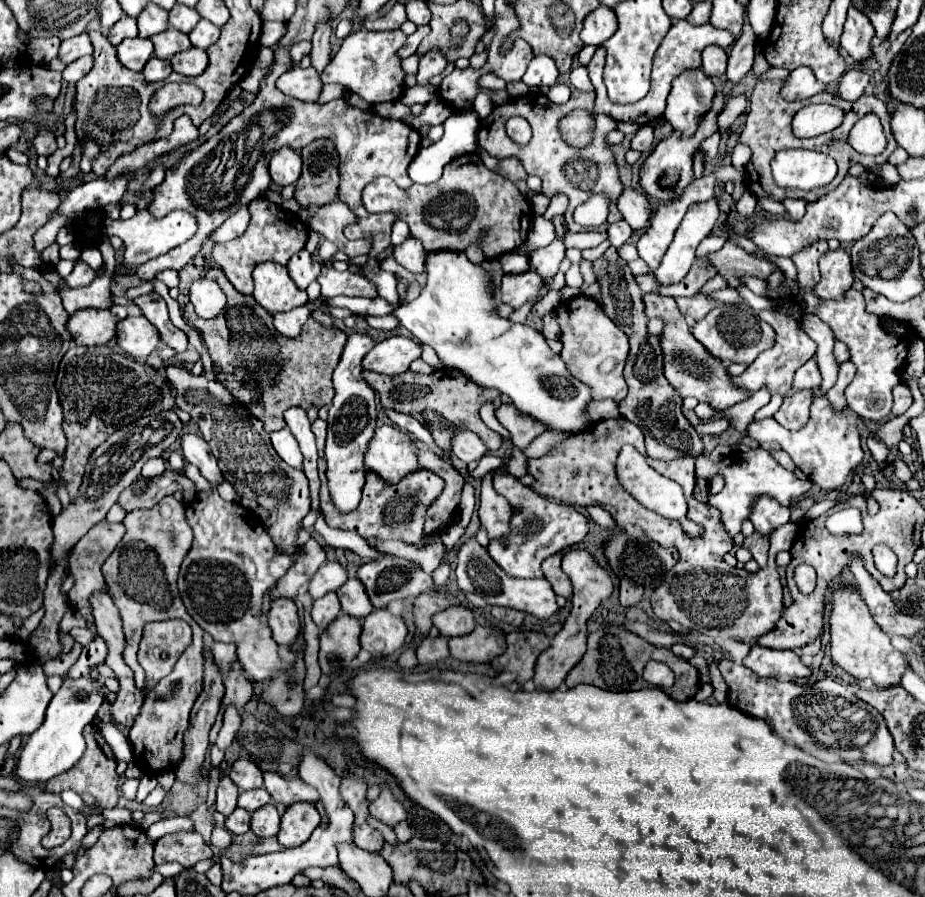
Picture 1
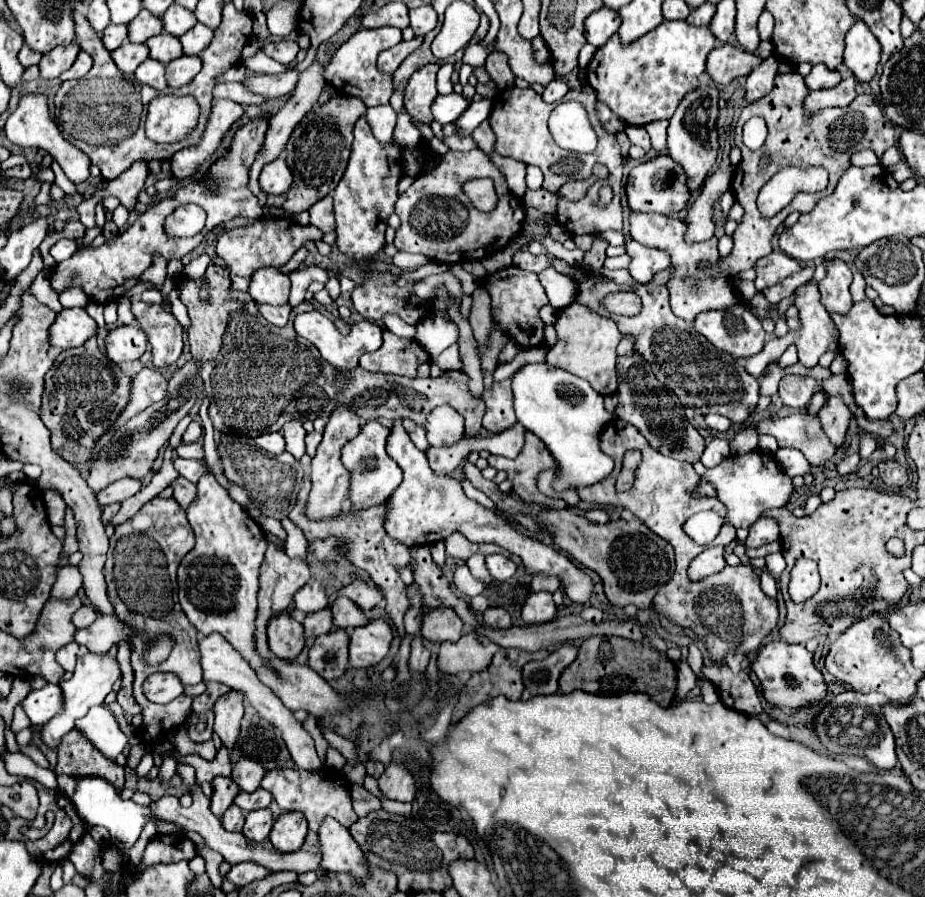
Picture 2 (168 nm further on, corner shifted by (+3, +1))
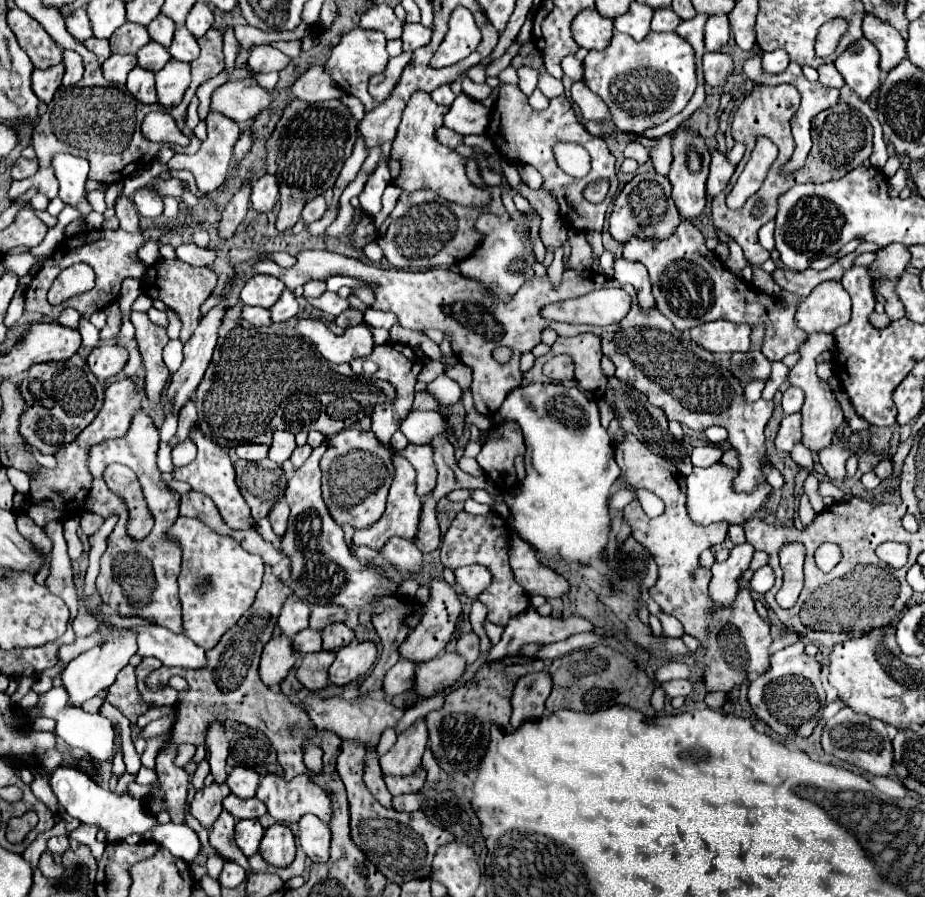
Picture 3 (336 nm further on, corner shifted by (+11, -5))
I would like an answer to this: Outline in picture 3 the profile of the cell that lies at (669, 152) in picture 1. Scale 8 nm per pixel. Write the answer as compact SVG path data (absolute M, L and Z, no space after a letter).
M655 171L635 175L623 191L617 195L613 213L609 217L609 233L619 243L629 243L633 237L639 239L667 239L675 233L679 225L679 213L671 199L671 183L667 177L657 175Z

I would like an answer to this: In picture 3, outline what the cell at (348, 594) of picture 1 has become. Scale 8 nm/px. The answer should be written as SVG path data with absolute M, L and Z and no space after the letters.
M333 623L323 629L323 649L337 653L341 647L349 645L355 639L355 633L345 623Z

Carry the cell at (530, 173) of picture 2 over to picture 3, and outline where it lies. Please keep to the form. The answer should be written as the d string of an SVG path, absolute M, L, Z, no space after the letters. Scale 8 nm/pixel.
M517 165L517 170L521 178L525 181L528 187L532 189L539 189L543 184L543 178L541 174L530 165Z

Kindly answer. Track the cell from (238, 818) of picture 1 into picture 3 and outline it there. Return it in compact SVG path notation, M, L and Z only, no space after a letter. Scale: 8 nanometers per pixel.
M221 811L221 815L217 817L217 821L211 827L209 833L209 845L225 859L225 861L235 861L235 863L243 863L245 855L239 851L239 847L235 845L233 839L235 833L235 819L229 811Z

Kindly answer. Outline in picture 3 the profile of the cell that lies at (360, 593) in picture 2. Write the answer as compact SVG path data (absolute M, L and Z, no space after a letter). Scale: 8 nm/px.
M319 605L311 609L311 629L321 631L331 623L341 623L345 621L347 613L343 613L343 609L335 609L335 605Z

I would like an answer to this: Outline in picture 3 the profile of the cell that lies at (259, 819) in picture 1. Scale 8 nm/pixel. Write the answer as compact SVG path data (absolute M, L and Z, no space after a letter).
M243 819L235 825L235 843L243 851L243 855L251 857L259 851L259 843L263 837L263 827L257 819Z

